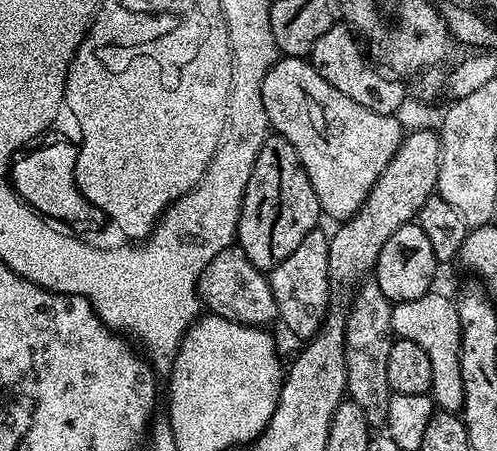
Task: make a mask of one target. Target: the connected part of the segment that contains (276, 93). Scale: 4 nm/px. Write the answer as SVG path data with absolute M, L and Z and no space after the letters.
M278 57L277 63L263 76L263 108L267 108L267 120L270 127L285 138L295 148L303 168L307 172L307 180L311 180L311 188L315 188L315 196L321 205L321 213L326 219L344 220L353 215L367 200L375 180L391 164L391 156L399 148L403 137L403 129L392 114L371 112L371 108L363 108L363 104L355 104L351 96L343 96L339 88L331 88L319 72L315 72L313 63L303 58Z

